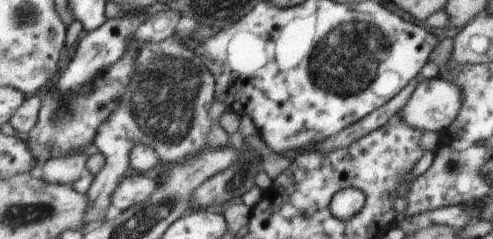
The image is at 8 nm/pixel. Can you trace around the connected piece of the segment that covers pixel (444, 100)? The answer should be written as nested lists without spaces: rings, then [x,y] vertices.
[[[439,76],[422,82],[399,115],[408,125],[437,133],[457,120],[463,103],[462,88]]]

